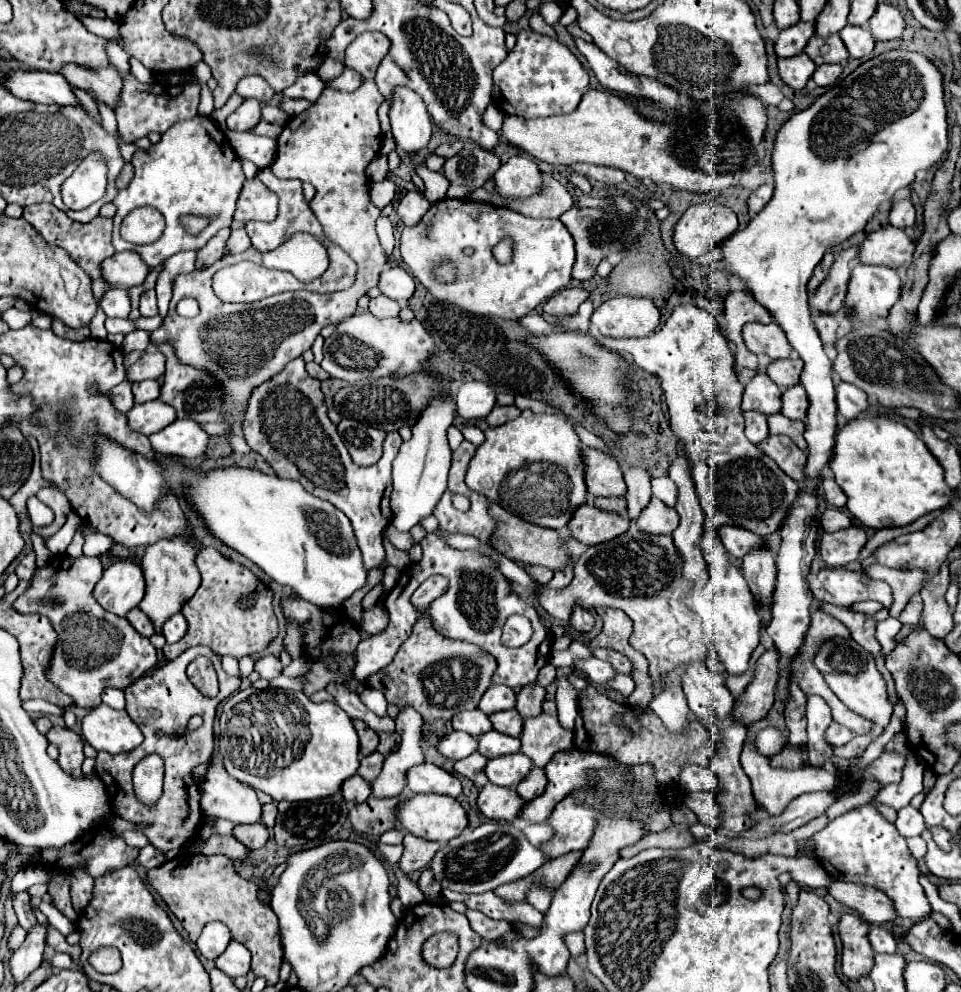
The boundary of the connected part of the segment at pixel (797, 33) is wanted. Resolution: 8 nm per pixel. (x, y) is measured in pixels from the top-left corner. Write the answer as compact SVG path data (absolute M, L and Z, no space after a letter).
M797 22L793 26L783 28L775 42L775 54L781 58L799 54L813 34L815 34L815 26L811 22Z

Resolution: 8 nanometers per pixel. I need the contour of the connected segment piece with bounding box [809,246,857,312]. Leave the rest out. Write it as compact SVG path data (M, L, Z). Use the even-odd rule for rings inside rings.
M857 246L835 252L835 262L827 278L809 300L811 308L815 308L817 312L837 312L839 308L843 308L847 284L851 278L851 264L855 256L857 256Z

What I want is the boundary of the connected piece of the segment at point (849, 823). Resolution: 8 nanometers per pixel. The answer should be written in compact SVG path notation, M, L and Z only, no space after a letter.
M911 754L903 770L903 780L899 784L883 786L869 804L863 804L859 808L853 808L837 816L811 838L815 844L815 854L819 856L819 862L829 872L829 876L835 876L837 880L857 882L863 886L873 886L885 892L893 902L895 912L901 918L913 918L913 920L921 920L927 914L931 914L931 906L923 892L923 886L919 884L919 868L905 844L905 838L899 834L895 824L891 824L879 812L879 806L891 806L891 808L907 806L909 800L923 790L923 772L925 764Z

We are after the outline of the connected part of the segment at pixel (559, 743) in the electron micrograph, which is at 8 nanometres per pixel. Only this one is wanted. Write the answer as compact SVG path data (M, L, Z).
M539 714L523 722L523 732L519 740L519 752L529 756L535 768L545 768L545 764L555 756L555 752L573 746L573 732L565 732L557 716Z

